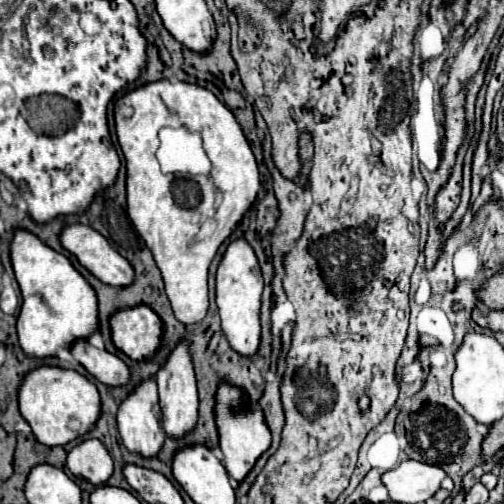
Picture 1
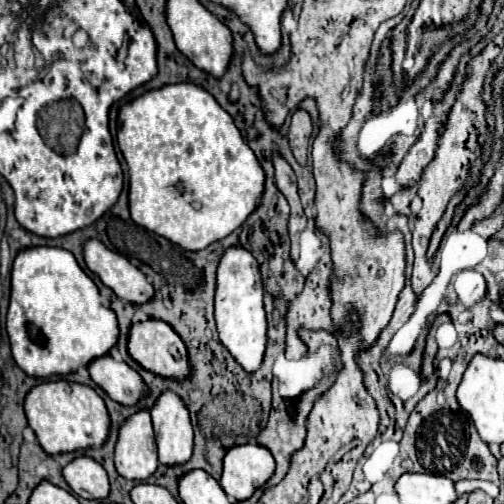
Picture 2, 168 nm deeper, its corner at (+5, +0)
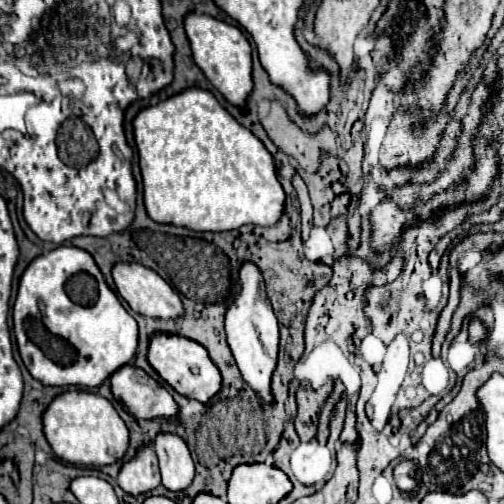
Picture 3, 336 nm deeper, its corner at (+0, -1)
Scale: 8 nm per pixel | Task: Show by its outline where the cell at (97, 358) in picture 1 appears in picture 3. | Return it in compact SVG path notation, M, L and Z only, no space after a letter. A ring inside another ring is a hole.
M130 364L118 368L110 376L110 386L122 408L136 418L176 416L178 412L174 398L142 368Z

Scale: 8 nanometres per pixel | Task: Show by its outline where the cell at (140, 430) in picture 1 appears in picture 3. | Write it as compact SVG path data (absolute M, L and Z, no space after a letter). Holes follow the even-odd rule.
M144 444L136 450L134 458L128 460L116 478L120 488L128 494L144 494L160 484L158 458L154 456L154 444Z

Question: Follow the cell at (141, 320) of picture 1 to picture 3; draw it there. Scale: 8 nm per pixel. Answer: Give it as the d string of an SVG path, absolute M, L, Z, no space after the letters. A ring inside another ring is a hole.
M156 332L148 346L148 362L166 380L178 394L186 398L196 398L200 402L208 402L220 390L220 372L212 364L206 348L196 344L194 340L186 340L182 336Z

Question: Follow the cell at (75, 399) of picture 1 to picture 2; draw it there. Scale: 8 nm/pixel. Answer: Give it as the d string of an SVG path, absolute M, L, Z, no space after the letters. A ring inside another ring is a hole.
M49 381L31 389L25 399L25 413L29 427L35 431L39 445L49 453L73 453L89 447L101 447L111 429L111 419L103 399L87 385Z

